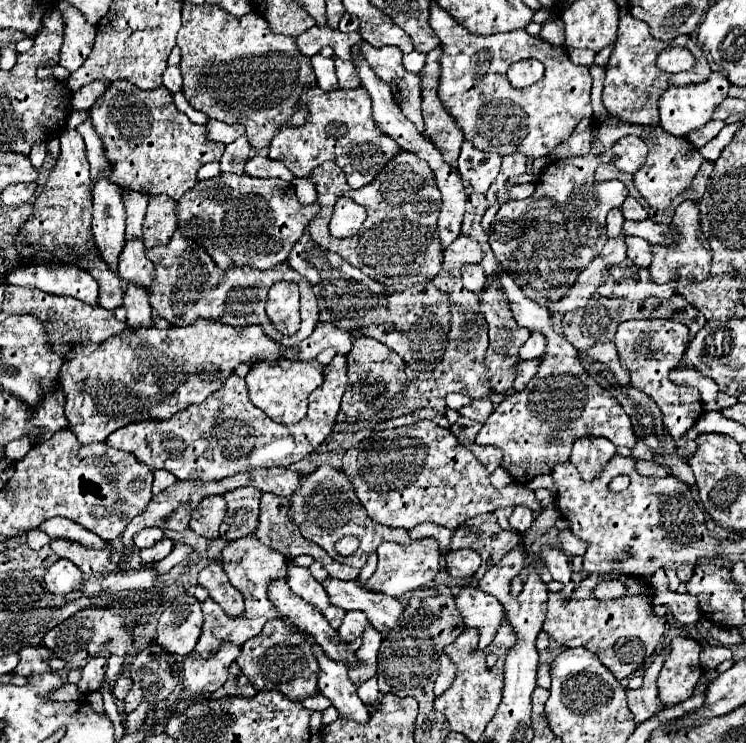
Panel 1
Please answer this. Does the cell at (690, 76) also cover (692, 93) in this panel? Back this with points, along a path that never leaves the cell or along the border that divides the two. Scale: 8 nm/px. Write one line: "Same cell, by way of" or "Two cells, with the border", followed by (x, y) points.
Two cells, with the border (660, 125), (658, 99), (661, 97), (662, 91), (665, 91), (666, 87), (669, 86), (694, 84), (706, 80), (714, 69)

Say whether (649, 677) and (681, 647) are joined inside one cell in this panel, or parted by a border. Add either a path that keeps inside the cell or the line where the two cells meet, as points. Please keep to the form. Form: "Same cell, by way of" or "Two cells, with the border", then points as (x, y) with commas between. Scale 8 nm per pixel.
Two cells, with the border (664, 708), (658, 697), (656, 681), (658, 675), (661, 673), (664, 663), (667, 661), (667, 658), (669, 657), (671, 651), (670, 645)

